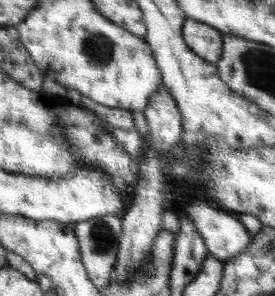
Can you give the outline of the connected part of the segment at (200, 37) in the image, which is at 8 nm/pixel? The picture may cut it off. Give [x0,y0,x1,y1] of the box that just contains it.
[183,17,223,63]

